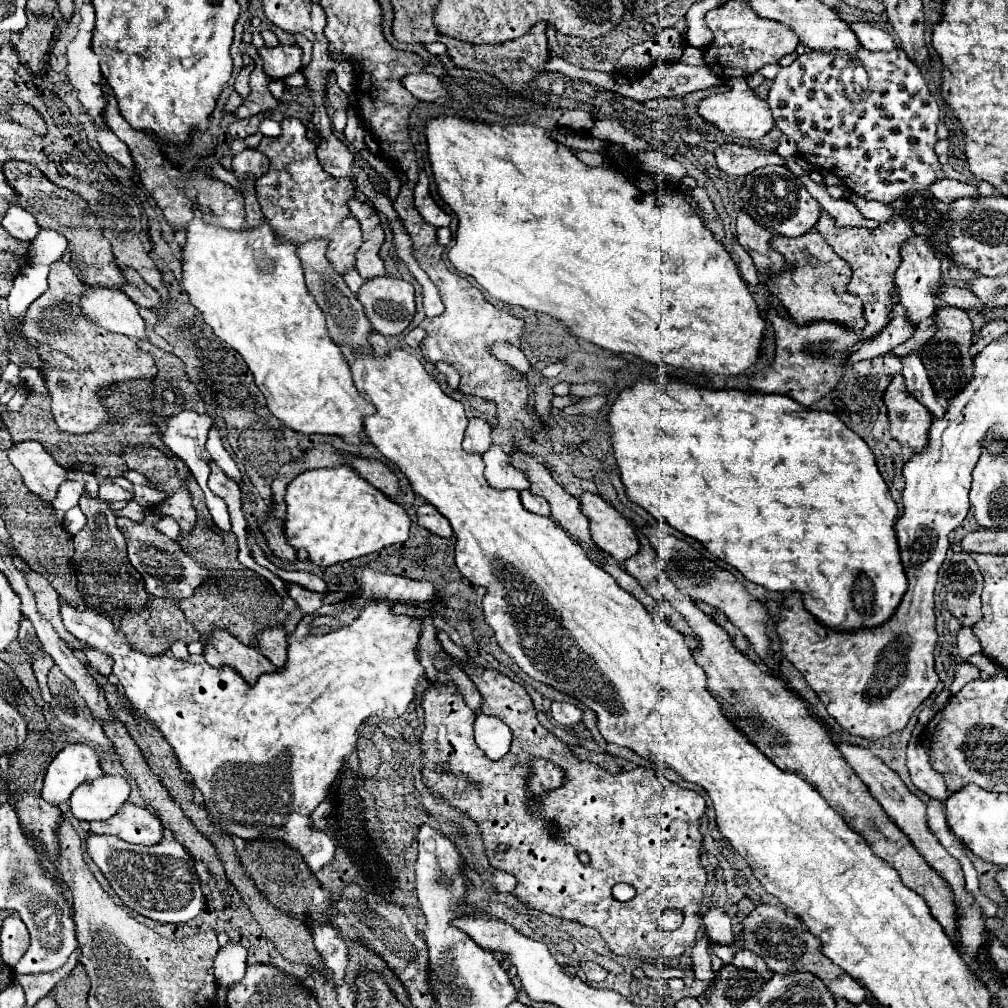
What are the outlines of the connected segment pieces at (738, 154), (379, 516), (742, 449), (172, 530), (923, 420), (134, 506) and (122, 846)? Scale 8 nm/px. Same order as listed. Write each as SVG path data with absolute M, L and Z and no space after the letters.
M739 144L717 146L715 160L717 160L719 170L723 170L729 176L747 176L753 170L757 170L761 166L769 166L769 164L787 166L785 158L781 158L777 152L745 148Z
M349 466L309 470L287 484L287 514L283 532L293 550L305 550L309 560L321 568L347 562L393 544L403 544L409 536L411 520L407 512L361 480Z
M659 377L659 382L639 380L633 388L625 388L609 412L611 444L615 450L617 464L621 468L621 480L627 488L631 502L639 504L655 518L667 522L681 534L701 542L713 556L727 562L739 570L749 582L755 582L767 590L797 590L803 596L805 608L817 616L817 620L827 628L837 628L837 632L853 632L865 628L877 628L885 624L901 604L907 590L907 576L899 556L899 544L895 536L897 504L881 478L875 456L869 446L849 430L835 414L819 412L797 404L795 400L781 394L749 394L741 390L709 390L691 384L683 384L677 379Z
M165 517L161 519L157 525L157 529L164 533L167 537L175 540L180 534L178 523L172 517Z
M895 374L887 392L885 406L889 412L889 430L899 444L909 444L913 452L921 452L927 442L927 430L931 424L929 410L907 392L903 376Z
M132 499L123 509L112 512L116 517L126 517L135 522L142 522L145 518L146 509Z
M89 834L87 852L101 868L115 894L137 914L159 922L187 922L201 912L201 886L189 852L177 840L161 840L153 846L129 844L117 836Z

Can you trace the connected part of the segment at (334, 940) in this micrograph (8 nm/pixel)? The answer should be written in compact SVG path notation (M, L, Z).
M329 922L313 924L311 928L315 950L323 956L325 966L331 972L331 978L337 988L345 986L345 968L347 968L347 944L337 936L335 928Z

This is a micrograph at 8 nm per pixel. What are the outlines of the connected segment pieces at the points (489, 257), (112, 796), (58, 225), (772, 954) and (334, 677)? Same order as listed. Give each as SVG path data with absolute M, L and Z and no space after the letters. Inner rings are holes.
M437 116L425 124L425 138L437 192L459 218L455 244L449 250L449 260L459 272L471 276L489 296L511 306L521 306L527 310L549 314L551 318L565 322L571 334L587 342L593 342L605 350L633 354L647 362L671 364L695 372L705 372L711 378L714 389L725 388L727 376L737 376L739 372L745 372L747 368L757 364L761 356L759 342L763 336L765 322L761 320L757 304L751 298L747 284L741 280L737 264L731 260L731 254L725 250L721 242L713 238L713 234L705 228L703 220L685 202L683 194L641 192L639 188L635 188L633 182L627 180L625 174L621 174L613 166L585 166L565 144L551 140L543 128L531 124L483 124L469 122L457 116Z
M99 776L77 786L69 798L69 806L77 820L107 820L129 798L129 792L129 782L123 776Z
M5 162L3 164L3 172L5 178L9 182L9 186L15 190L19 206L25 208L27 212L33 212L37 216L37 224L45 230L57 230L59 234L63 234L69 242L65 254L61 256L63 262L67 262L69 266L73 266L77 272L77 278L89 286L117 286L121 284L121 272L117 268L117 264L113 262L113 254L109 248L109 240L105 240L101 226L97 224L97 218L93 216L93 212L89 210L87 202L65 188L55 186L53 182L49 182L35 166L27 164L27 162Z
M759 904L757 908L753 908L753 912L741 924L743 924L743 930L739 932L739 936L735 938L733 944L729 944L729 946L713 944L711 946L713 952L723 960L723 964L729 964L733 960L735 952L745 948L745 950L751 950L757 956L761 956L771 972L779 972L779 974L811 972L813 976L823 980L823 984L829 988L829 992L835 998L845 998L851 1004L861 1004L867 998L865 988L859 982L855 982L843 968L837 968L837 964L827 960L827 956L821 952L821 942L787 908Z
M365 568L365 570L363 570L363 590L359 590L359 592L353 594L353 596L351 596L349 592L323 592L323 594L319 594L319 592L305 590L305 588L301 588L301 586L297 586L297 584L291 584L291 586L289 586L289 596L297 602L297 606L305 612L305 616L301 618L301 622L297 624L297 628L293 630L293 634L291 634L289 640L287 640L287 644L289 644L289 648L287 648L287 662L285 662L283 668L279 668L279 670L275 670L275 672L261 674L259 680L257 680L253 686L247 684L231 666L213 668L213 666L209 666L209 664L203 660L203 656L191 654L187 660L179 660L179 658L167 656L167 654L147 656L147 654L143 654L143 652L137 652L135 648L129 646L125 634L115 626L113 616L109 616L109 614L95 612L95 610L79 610L79 608L73 608L73 606L67 604L67 602L61 602L59 612L61 612L61 620L63 620L65 628L67 628L79 642L85 642L85 644L89 644L89 646L93 646L93 648L99 648L99 650L107 652L107 654L113 658L113 662L115 662L115 664L113 664L113 674L119 678L119 684L123 686L125 696L131 700L131 704L133 704L139 712L143 712L149 720L153 720L153 724L157 724L157 728L161 728L163 736L165 736L165 738L169 740L169 744L173 746L175 756L177 756L181 768L185 768L185 772L191 776L193 784L201 790L207 812L219 820L221 828L223 828L227 834L239 836L239 838L243 838L243 840L253 840L253 838L263 836L263 834L269 834L271 838L281 838L281 840L285 840L289 846L293 846L293 848L297 848L297 850L301 852L303 860L307 862L307 866L311 868L311 872L315 874L315 872L319 872L327 862L333 860L335 846L333 846L333 840L331 840L327 834L317 832L317 830L311 828L309 814L325 800L325 796L327 796L327 792L329 792L329 786L331 786L333 780L337 778L337 772L341 770L345 758L355 750L355 744L357 744L357 736L355 736L355 734L357 734L359 724L361 724L365 718L369 718L369 716L391 716L391 718L399 718L399 716L407 710L407 706L411 704L413 694L415 694L415 686L419 684L419 678L423 678L423 674L425 674L431 682L433 682L435 678L437 678L439 682L449 682L449 680L455 682L455 686L457 686L457 688L461 690L461 694L463 694L467 706L473 708L475 712L479 712L483 698L481 698L481 694L477 692L475 684L469 680L469 676L467 676L457 664L453 664L453 662L447 658L445 650L439 646L439 642L437 642L437 638L435 638L437 628L435 628L435 620L433 620L433 616L431 616L431 612L429 612L429 606L427 606L427 604L397 604L397 606L393 606L395 602L413 602L413 600L417 600L417 602L427 600L427 602L429 602L429 600L435 596L435 594L433 594L433 586L431 586L429 582L417 582L417 580L409 580L409 578L403 578L403 576L391 576L391 574L377 574L375 570ZM415 646L423 650L423 658L421 658L421 660L417 660ZM439 656L445 658L445 660L449 662L449 670L447 670L447 672L437 672L437 670L435 670L435 664L433 664L433 662L435 662L435 658L439 658Z

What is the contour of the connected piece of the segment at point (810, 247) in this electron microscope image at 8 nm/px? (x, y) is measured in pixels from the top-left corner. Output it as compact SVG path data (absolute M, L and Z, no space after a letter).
M811 230L797 238L775 236L773 248L777 248L787 260L793 260L793 264L797 264L793 272L783 272L781 276L767 280L771 294L775 294L783 302L789 316L797 324L803 326L803 324L827 320L827 322L837 322L853 332L859 332L867 326L861 298L853 296L847 290L847 284L851 280L849 264L843 258L839 258L833 252L833 248L829 248L829 244L825 244L825 238L819 232Z

